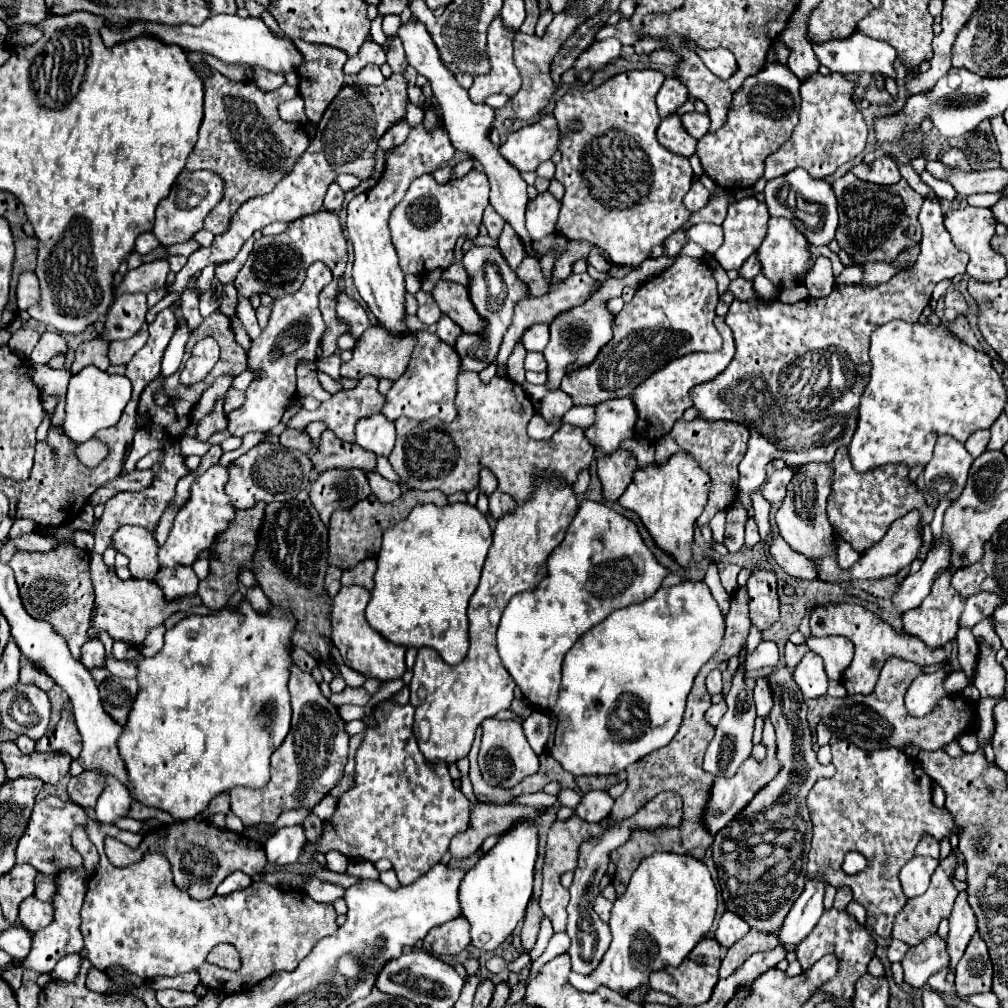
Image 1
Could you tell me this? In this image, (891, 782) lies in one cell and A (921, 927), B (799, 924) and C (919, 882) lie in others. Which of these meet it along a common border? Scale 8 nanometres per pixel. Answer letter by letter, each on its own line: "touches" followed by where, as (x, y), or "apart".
A: touches (895, 918)
B: touches (817, 876)
C: touches (899, 880)

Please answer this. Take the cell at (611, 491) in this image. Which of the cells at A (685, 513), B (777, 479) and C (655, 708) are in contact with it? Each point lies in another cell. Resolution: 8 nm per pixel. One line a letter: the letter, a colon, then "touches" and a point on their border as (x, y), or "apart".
A: touches (627, 486)
B: apart
C: apart

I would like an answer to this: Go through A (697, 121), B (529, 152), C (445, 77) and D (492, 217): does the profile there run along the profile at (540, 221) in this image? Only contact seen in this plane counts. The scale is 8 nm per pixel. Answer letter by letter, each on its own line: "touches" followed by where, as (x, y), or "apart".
A: apart
B: apart
C: touches (524, 222)
D: apart

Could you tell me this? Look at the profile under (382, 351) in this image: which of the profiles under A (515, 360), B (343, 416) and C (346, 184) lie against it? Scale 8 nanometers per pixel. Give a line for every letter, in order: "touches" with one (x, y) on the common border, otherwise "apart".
A: apart
B: touches (369, 375)
C: apart

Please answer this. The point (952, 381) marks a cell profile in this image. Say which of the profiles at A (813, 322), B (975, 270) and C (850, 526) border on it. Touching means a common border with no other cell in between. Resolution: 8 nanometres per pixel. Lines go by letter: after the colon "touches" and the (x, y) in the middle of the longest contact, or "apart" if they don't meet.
A: touches (870, 369)
B: apart
C: touches (872, 467)

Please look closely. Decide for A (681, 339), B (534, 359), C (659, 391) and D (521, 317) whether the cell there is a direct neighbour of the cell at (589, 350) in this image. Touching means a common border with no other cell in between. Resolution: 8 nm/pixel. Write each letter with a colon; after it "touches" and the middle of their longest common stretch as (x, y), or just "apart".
A: touches (611, 336)
B: touches (545, 361)
C: apart
D: touches (576, 305)

